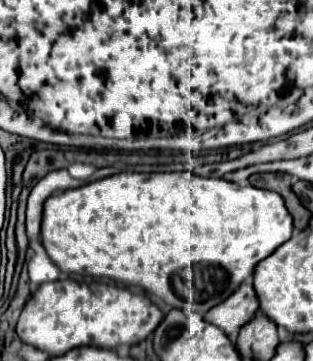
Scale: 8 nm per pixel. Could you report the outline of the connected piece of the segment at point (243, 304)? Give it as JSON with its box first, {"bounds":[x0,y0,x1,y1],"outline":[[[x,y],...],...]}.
{"bounds":[204,283,258,343],"outline":[[[242,283],[232,297],[222,301],[222,305],[210,309],[204,315],[204,319],[206,323],[220,327],[234,343],[234,337],[238,337],[240,327],[246,325],[256,313],[258,313],[258,299],[254,287],[252,283]]]}

